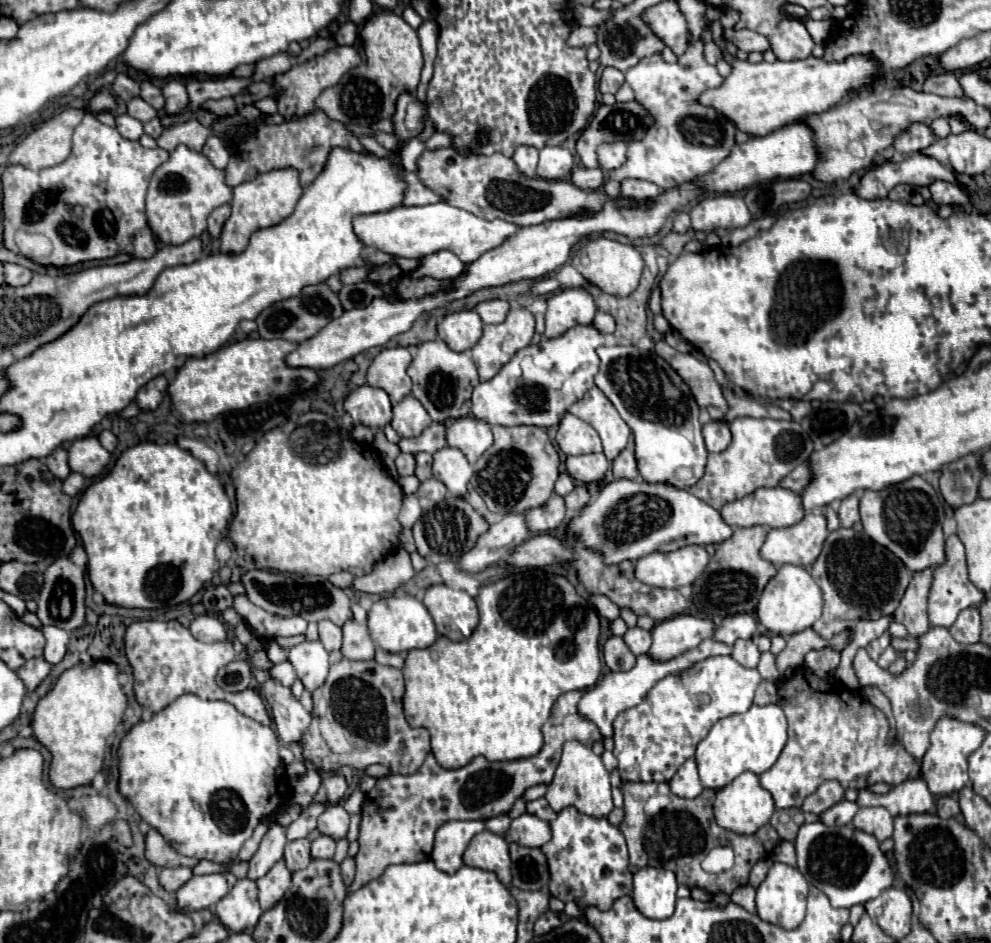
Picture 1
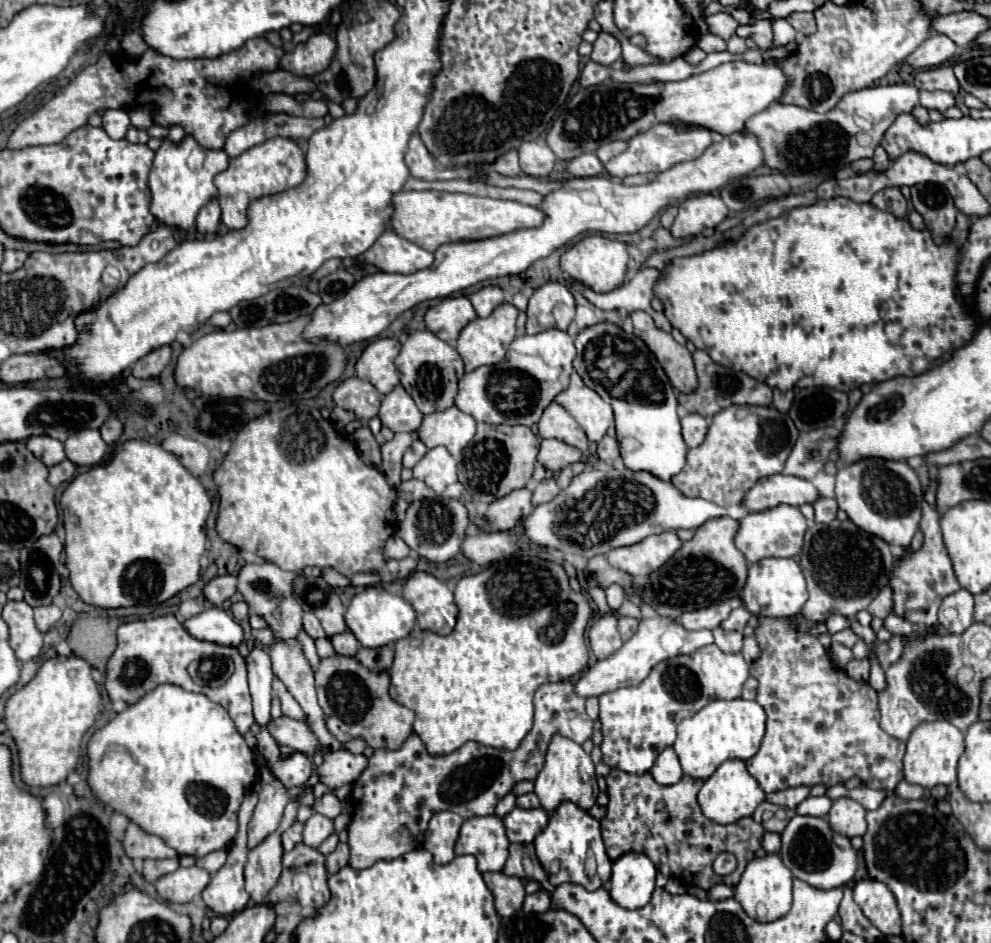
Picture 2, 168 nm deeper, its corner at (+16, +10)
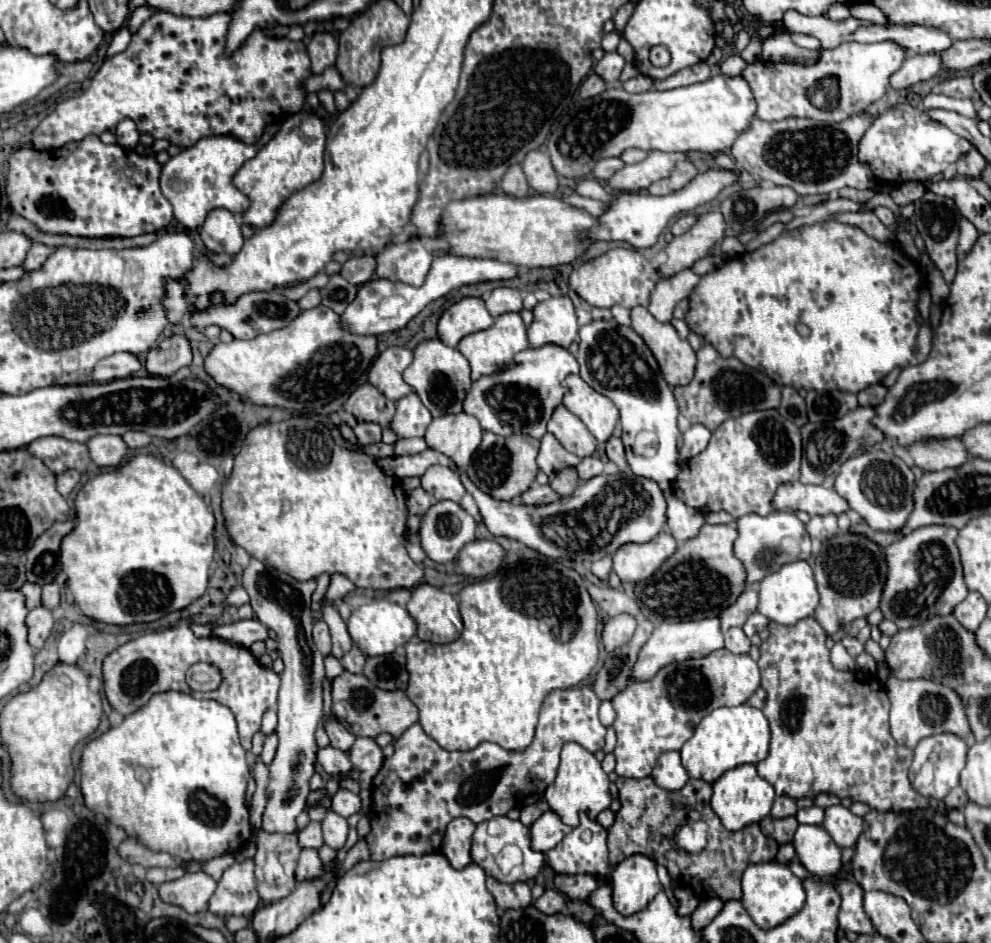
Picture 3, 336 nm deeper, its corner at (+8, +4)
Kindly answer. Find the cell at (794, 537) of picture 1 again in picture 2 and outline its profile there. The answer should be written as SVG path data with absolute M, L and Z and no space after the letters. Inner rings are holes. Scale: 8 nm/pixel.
M776 506L768 508L762 512L752 512L746 514L744 518L738 520L738 532L736 532L736 548L744 554L748 564L754 564L762 558L770 556L796 556L800 554L802 542L804 542L804 532L806 532L806 518L800 514L798 508L794 506Z

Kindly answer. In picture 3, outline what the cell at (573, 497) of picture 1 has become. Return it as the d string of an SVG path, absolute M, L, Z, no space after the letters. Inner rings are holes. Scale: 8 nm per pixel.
M588 456L588 458L582 458L582 462L576 466L576 470L578 470L580 480L590 480L592 476L602 474L604 464L602 464L600 458L596 458L596 456Z

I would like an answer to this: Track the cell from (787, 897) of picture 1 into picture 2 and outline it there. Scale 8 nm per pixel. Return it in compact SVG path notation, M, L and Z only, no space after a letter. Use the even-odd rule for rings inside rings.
M778 854L754 858L742 872L742 878L734 888L734 898L756 922L772 922L776 918L782 918L792 906L792 874Z

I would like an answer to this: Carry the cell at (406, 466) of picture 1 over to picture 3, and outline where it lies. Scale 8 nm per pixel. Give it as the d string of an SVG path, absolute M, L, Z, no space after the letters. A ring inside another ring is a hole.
M398 438L396 440L396 456L406 456L406 454L418 454L424 452L428 446L424 438Z

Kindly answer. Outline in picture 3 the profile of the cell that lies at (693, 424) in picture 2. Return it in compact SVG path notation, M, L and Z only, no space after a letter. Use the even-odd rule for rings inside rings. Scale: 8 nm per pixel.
M694 424L694 426L690 426L690 428L684 432L684 436L682 436L680 456L682 456L684 460L698 456L698 454L708 446L710 436L712 436L710 430L704 428L702 424Z

